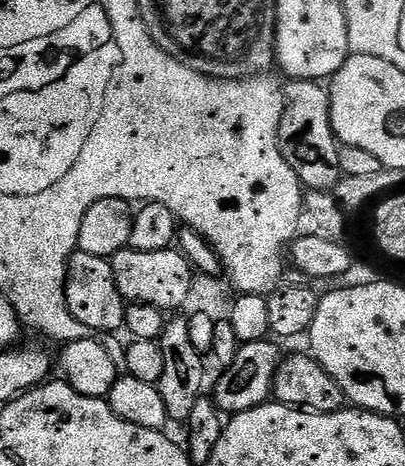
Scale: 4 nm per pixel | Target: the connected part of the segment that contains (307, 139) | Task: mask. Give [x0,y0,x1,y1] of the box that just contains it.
[279,81,343,191]

